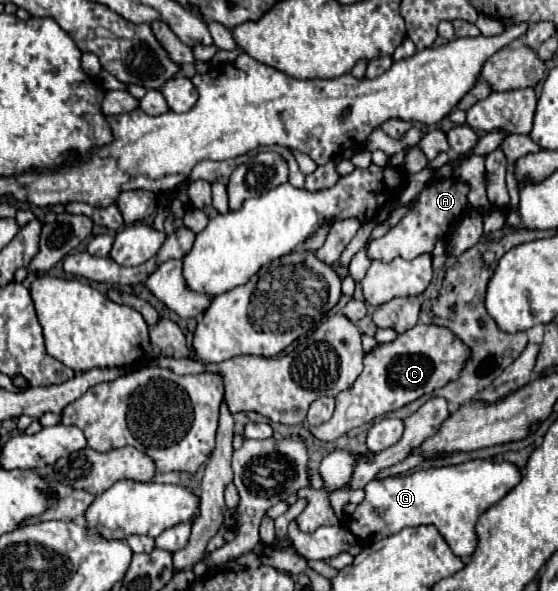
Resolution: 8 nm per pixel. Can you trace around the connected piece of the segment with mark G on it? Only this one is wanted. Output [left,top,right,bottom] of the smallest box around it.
[346,459,522,559]

